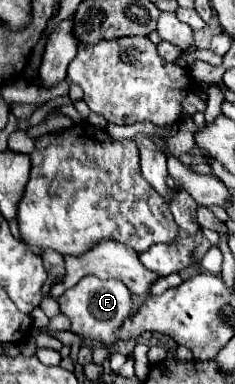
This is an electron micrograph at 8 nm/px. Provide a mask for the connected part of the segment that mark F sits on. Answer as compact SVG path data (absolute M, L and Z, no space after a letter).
M86 275L86 279L82 279L78 285L64 291L58 297L58 303L60 303L60 311L72 321L72 327L70 327L72 333L84 339L96 339L102 343L114 343L118 327L122 327L124 319L134 311L132 295L126 287L122 287L122 283L114 279L102 281L96 275Z

